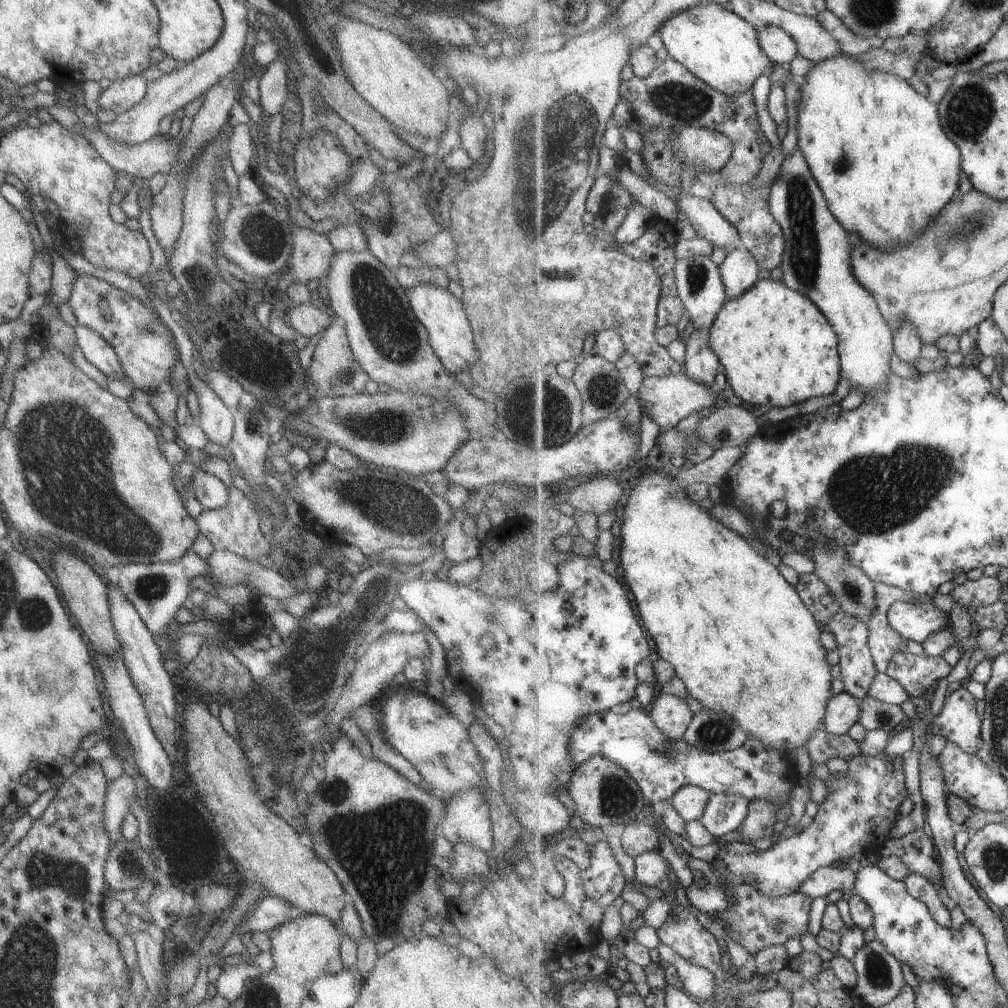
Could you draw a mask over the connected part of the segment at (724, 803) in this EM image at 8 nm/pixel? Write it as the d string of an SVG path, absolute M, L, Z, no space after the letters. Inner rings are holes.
M712 794L705 816L700 823L713 836L725 836L728 832L739 830L749 816L750 801L735 794Z

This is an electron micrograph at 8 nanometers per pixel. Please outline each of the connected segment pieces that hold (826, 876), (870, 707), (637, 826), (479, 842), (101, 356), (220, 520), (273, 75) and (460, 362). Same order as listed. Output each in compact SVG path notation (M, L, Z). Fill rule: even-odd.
M821 868L817 870L810 878L807 878L801 884L799 892L815 898L827 896L833 890L839 890L842 893L856 891L855 882L857 882L857 874L851 868Z
M871 697L858 699L857 702L861 708L859 723L867 731L883 730L889 733L909 720L899 705L881 702Z
M633 821L626 826L622 834L622 847L626 854L635 860L640 855L658 848L661 840L658 833L655 826L648 826L645 821Z
M467 788L467 792L465 790L457 792L455 796L451 796L448 801L445 801L444 813L442 814L443 822L441 822L441 836L451 844L454 840L457 840L457 842L467 842L469 846L479 848L483 853L486 853L492 847L494 833L489 820L488 805L489 802L483 799L479 794L479 790L475 790L475 788Z
M77 324L74 329L76 346L89 364L99 370L104 376L122 378L121 366L113 354L113 350L105 343L101 336Z
M209 456L207 460L203 460L198 465L198 469L215 476L227 488L227 500L225 500L225 504L221 508L202 510L199 516L195 518L194 522L197 526L198 536L203 536L214 550L225 550L248 561L261 555L270 555L272 549L259 528L260 517L257 516L255 508L253 508L253 502L250 502L241 490L237 490L233 486L230 466L221 458Z
M277 55L268 66L258 71L259 106L270 119L280 110L286 99L287 69L284 57Z
M419 282L411 290L407 290L406 295L412 314L425 328L427 344L437 356L442 368L447 374L454 376L459 372L465 372L467 366L477 360L477 352L475 352L471 330L461 300L454 297L447 288L433 286L429 282Z

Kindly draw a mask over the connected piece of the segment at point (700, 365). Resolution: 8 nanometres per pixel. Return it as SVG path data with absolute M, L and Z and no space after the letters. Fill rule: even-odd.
M692 332L687 342L685 373L693 380L705 384L707 388L716 388L715 376L721 368L721 362L715 348L711 346L711 334Z

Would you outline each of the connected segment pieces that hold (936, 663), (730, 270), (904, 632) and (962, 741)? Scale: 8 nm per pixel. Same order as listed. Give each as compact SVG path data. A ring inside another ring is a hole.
M897 652L886 672L896 679L913 698L925 696L931 686L939 682L941 657L915 656L909 652Z
M740 247L728 253L719 265L728 298L738 298L759 281L761 266L751 252Z
M895 602L888 611L890 627L903 638L921 644L929 635L949 626L948 614L941 612L933 604Z
M966 687L954 691L935 717L933 733L948 742L955 742L968 754L977 754L979 750L987 749L982 738L981 716L975 704L977 699Z

